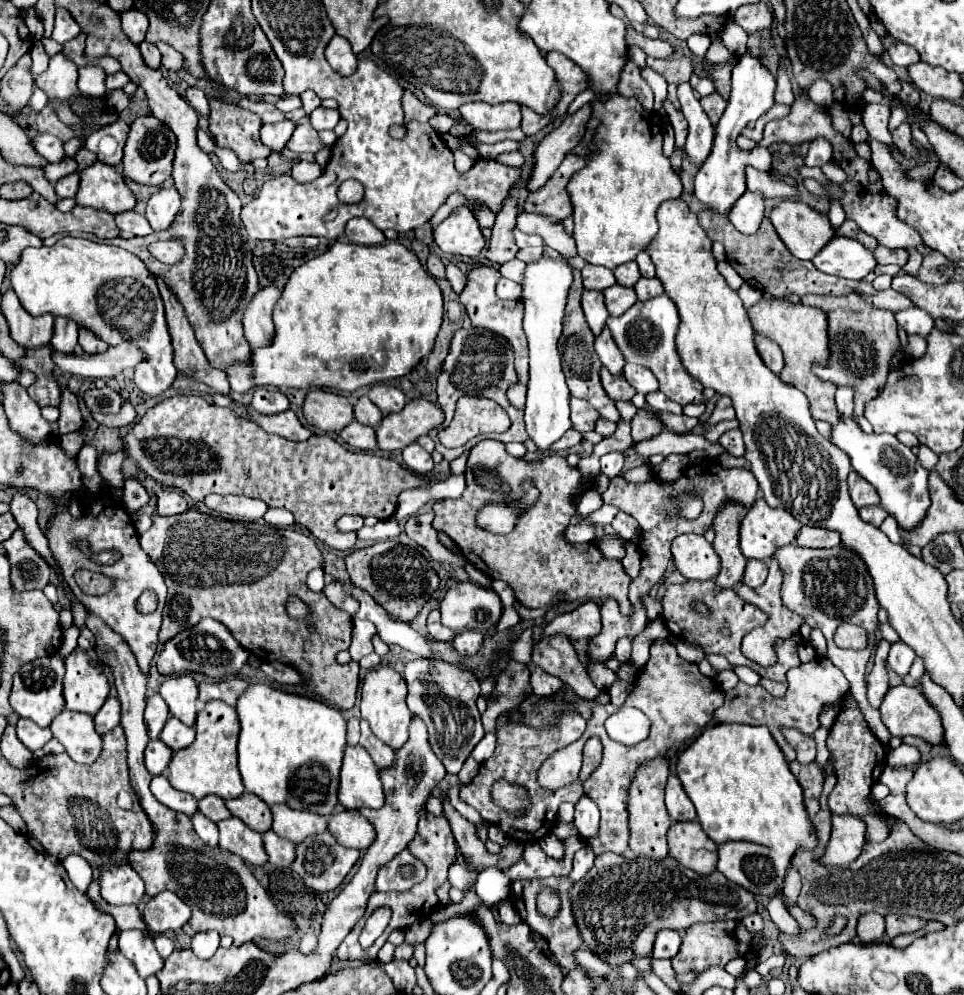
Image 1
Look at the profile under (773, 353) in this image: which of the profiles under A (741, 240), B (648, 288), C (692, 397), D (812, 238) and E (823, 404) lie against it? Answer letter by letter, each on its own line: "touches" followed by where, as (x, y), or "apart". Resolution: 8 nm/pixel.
A: apart
B: apart
C: apart
D: apart
E: touches (777, 346)

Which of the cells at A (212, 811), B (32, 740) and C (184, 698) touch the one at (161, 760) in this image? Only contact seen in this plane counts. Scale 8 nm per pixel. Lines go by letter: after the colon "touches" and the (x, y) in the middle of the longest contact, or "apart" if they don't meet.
A: apart
B: apart
C: apart

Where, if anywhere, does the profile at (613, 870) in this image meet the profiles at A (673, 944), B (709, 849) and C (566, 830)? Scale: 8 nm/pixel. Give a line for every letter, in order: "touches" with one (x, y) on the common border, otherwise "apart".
A: touches (658, 932)
B: touches (689, 867)
C: apart

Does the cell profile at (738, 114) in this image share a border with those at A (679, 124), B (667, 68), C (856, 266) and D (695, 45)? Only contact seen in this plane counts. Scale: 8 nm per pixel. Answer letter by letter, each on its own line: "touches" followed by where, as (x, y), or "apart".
A: apart
B: apart
C: apart
D: apart

